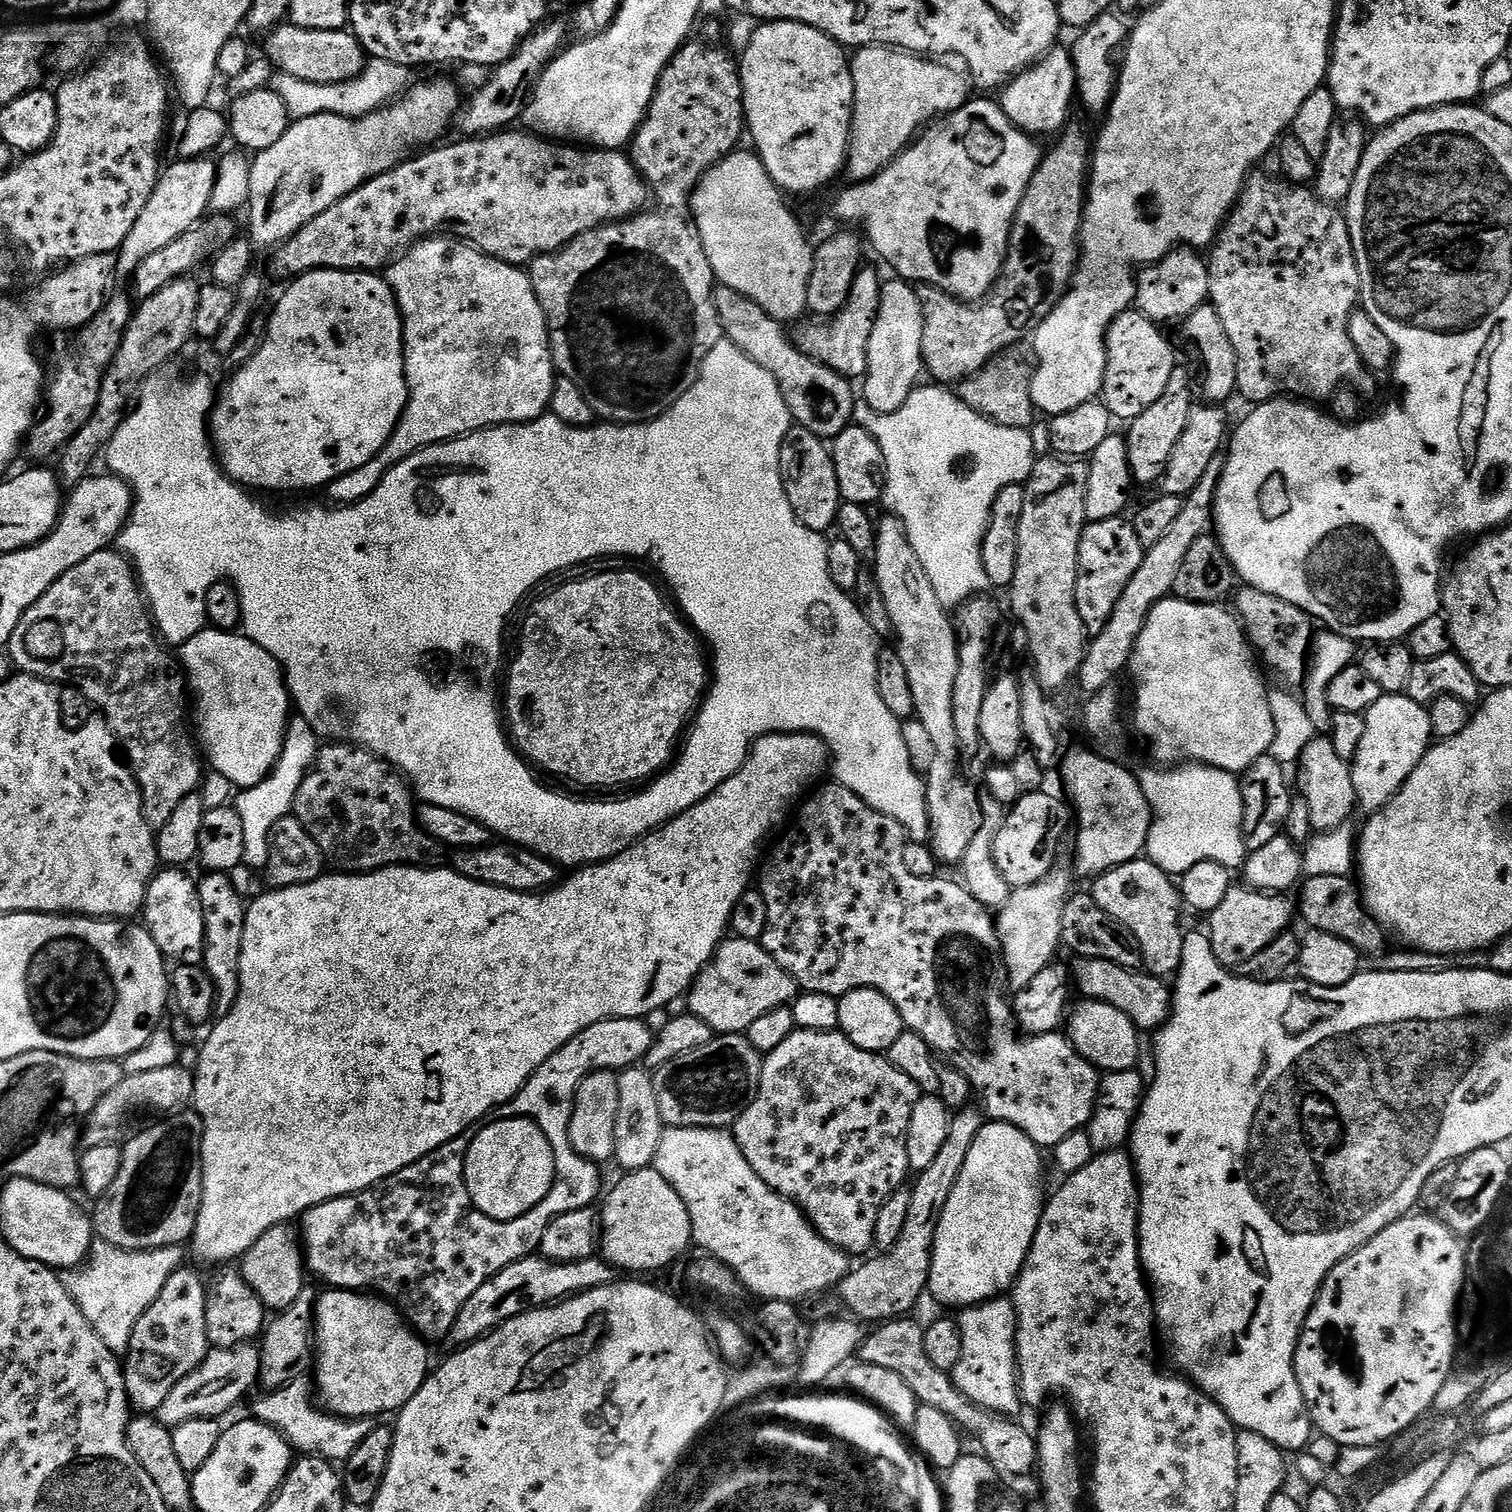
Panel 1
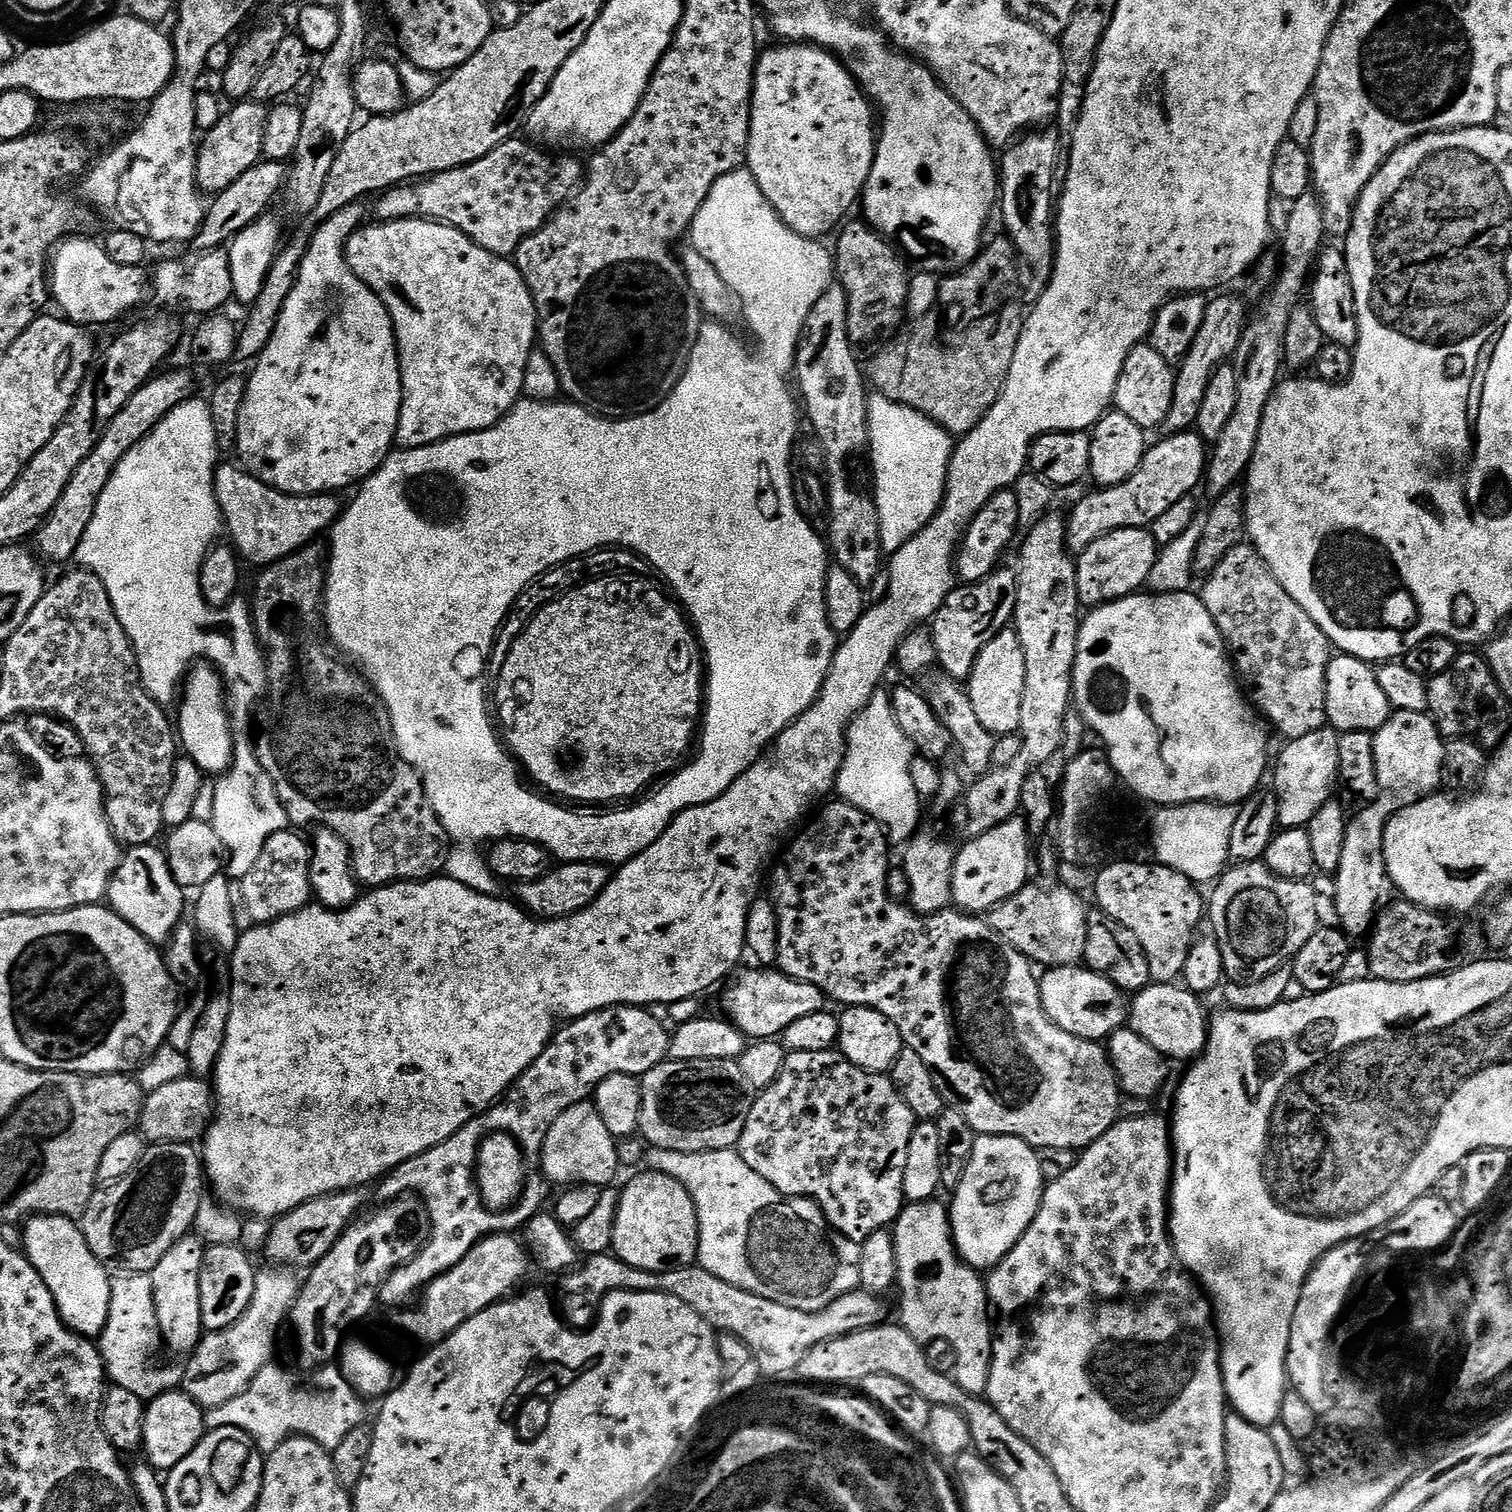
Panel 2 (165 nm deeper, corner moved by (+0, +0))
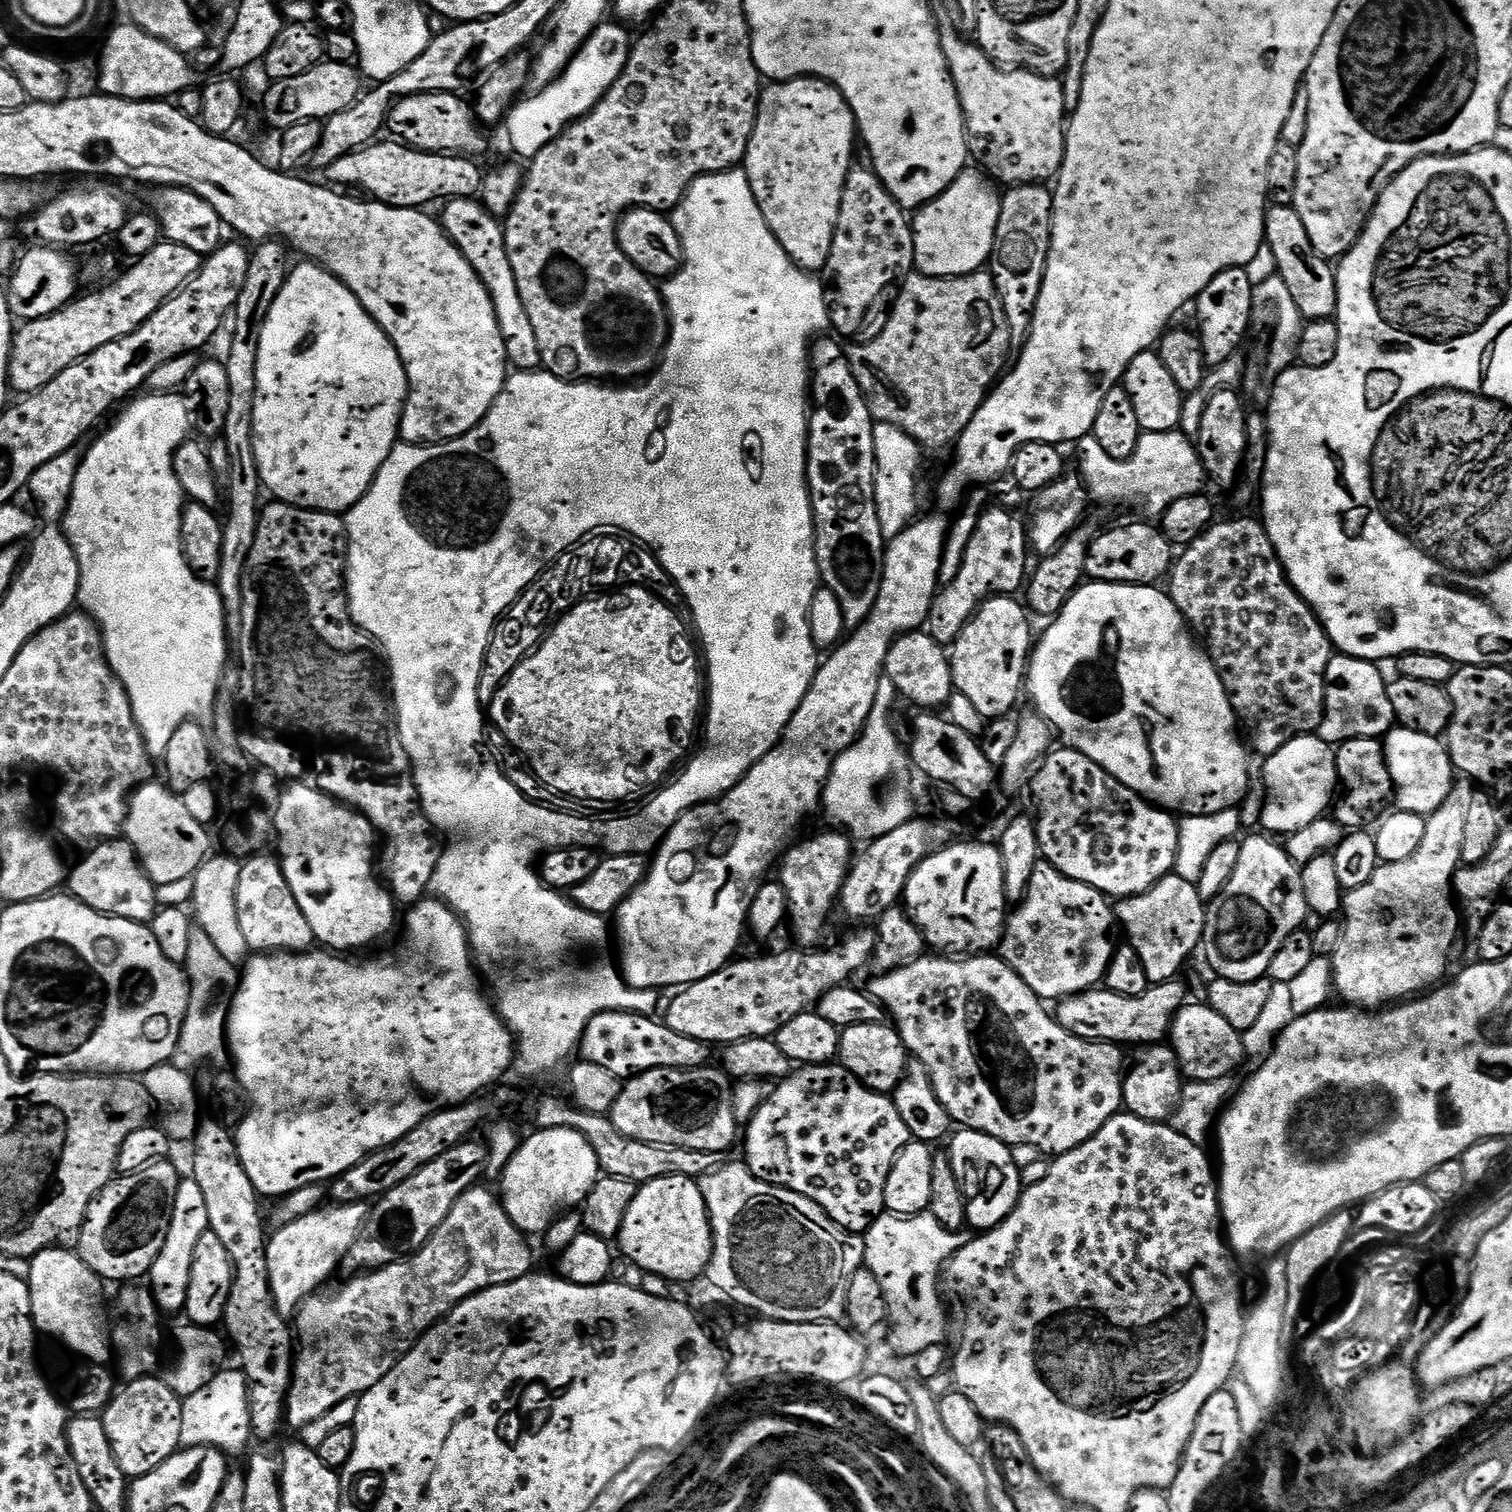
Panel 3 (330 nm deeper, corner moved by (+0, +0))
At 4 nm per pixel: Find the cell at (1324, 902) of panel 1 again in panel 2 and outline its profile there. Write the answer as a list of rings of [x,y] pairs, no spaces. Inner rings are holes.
[[[1399,902],[1375,917],[1366,940],[1371,979],[1395,984],[1409,984],[1435,976],[1445,976],[1473,963],[1475,954],[1482,948],[1479,927],[1467,924],[1467,919],[1452,918],[1420,908],[1417,904]]]

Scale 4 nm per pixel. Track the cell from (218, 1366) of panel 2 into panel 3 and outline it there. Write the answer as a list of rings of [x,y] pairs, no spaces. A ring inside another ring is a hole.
[[[367,1203],[321,1206],[289,1224],[279,1225],[276,1233],[267,1237],[269,1286],[277,1309],[285,1318],[295,1317],[304,1299],[319,1292],[328,1279],[341,1267],[350,1246],[364,1232],[364,1222],[370,1211]]]

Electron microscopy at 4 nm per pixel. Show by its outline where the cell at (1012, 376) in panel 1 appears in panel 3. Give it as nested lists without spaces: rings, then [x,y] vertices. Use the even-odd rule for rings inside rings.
[[[916,270],[903,277],[899,288],[900,297],[884,329],[873,340],[849,347],[848,361],[862,394],[868,400],[873,421],[893,424],[928,450],[955,445],[962,430],[970,426],[985,396],[1001,379],[1009,363],[1008,352],[1013,351],[996,280],[988,270],[936,279],[923,276]]]

